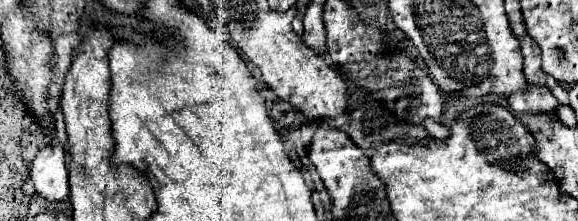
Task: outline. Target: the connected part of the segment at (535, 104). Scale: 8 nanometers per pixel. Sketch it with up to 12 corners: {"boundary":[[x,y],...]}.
{"boundary":[[529,84],[525,94],[509,96],[509,108],[553,112],[559,100],[545,86]]}

